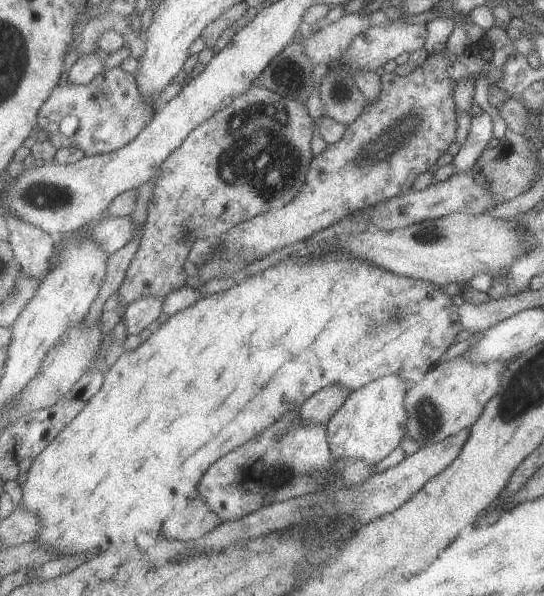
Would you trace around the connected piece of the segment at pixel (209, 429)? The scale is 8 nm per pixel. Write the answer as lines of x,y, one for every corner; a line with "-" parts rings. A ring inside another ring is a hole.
326,248
327,254
320,259
315,259
314,261
300,261
299,259
288,258
288,260
280,261
278,264
270,267
270,270
265,270
262,274
257,273
256,275
244,278
242,276
241,282
230,288
228,291
223,291
220,293
215,293
212,295
206,295
202,299
195,302
187,309
177,312
170,318
162,320
162,326
151,334
148,339
136,348
134,351
124,351
120,358
110,367
106,368
105,374
105,384
102,391
94,396
87,408
69,425
66,426
58,435
55,440
50,442
50,445
36,458
31,464
31,468
27,474
27,480
25,486
23,487
23,498
20,502
22,507
25,507
28,511
35,513
39,520
42,522
41,530
39,536
36,538
38,542
42,545
51,545
59,551
58,557
72,556
76,557
79,555
96,555
97,553
103,553
104,551
114,551
117,554
120,562
128,559
128,556
134,550
148,550
153,545
154,540
160,542
158,536
162,535
163,525
169,517
172,517
176,510
180,507
189,506
190,502
197,496
199,492
199,484
204,479
206,472
216,463
221,460
224,456
227,456
230,452
233,452
236,448
241,445
247,444
250,440
253,440
257,435
260,435
266,428
270,427
272,424
279,422
285,415
291,411
298,411
302,406
312,397
316,395
322,388
328,387
330,384
342,384
345,385
351,392
357,389
367,386
378,378
387,375
397,375
403,378
404,381
408,381
412,384
420,383
429,371
431,371
440,360
440,356
448,350
449,346
454,345
454,340
456,340
456,334
460,332
460,326
457,324
457,306
452,302
452,298
448,294
444,294
440,290
440,286
433,284
431,281
422,281
414,278
404,277
396,275
395,273
389,272
387,269
379,268
370,262
361,260
359,257
352,257
347,253
340,253
339,251
330,251

